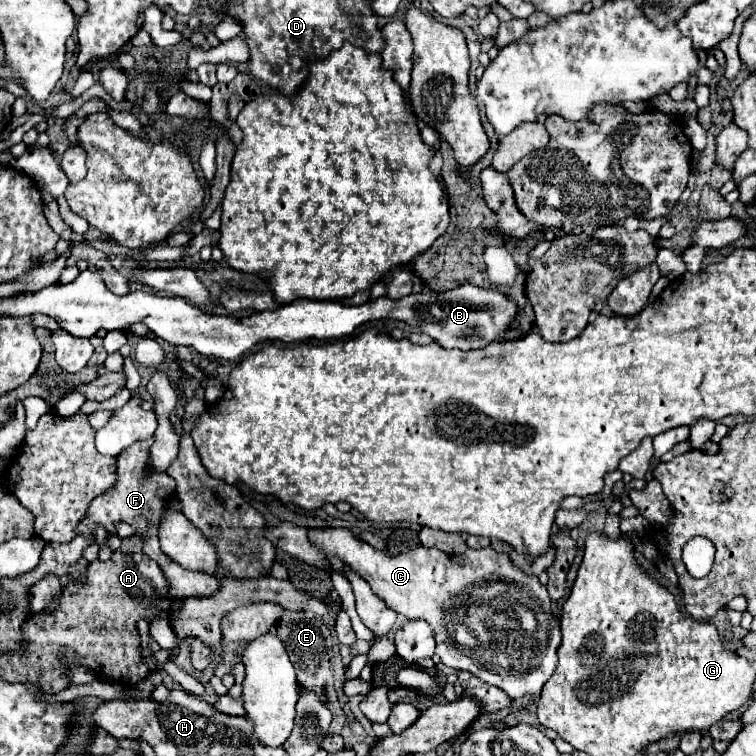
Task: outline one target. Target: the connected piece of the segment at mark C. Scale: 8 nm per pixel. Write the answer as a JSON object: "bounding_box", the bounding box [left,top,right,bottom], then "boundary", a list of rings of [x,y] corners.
{"bounding_box":[309,528,543,622],"boundary":[[[311,528],[309,542],[313,548],[323,552],[325,556],[337,556],[345,566],[355,570],[363,580],[369,582],[375,596],[379,596],[391,610],[403,614],[407,620],[425,620],[429,622],[429,592],[443,590],[461,590],[457,582],[487,582],[487,580],[505,580],[523,588],[543,586],[537,576],[525,574],[517,568],[509,554],[497,554],[493,548],[483,550],[467,550],[463,554],[445,554],[437,548],[427,548],[419,544],[417,548],[391,556],[385,550],[377,550],[371,544],[353,536],[349,528]]]}

